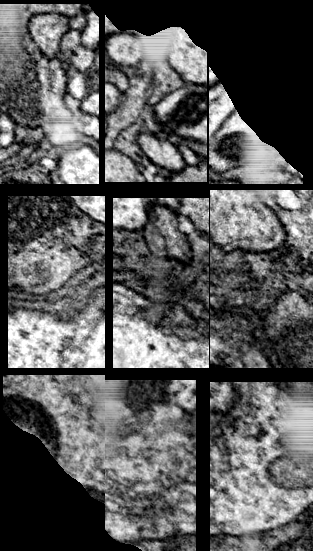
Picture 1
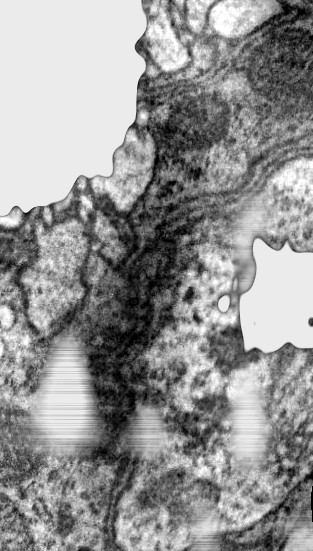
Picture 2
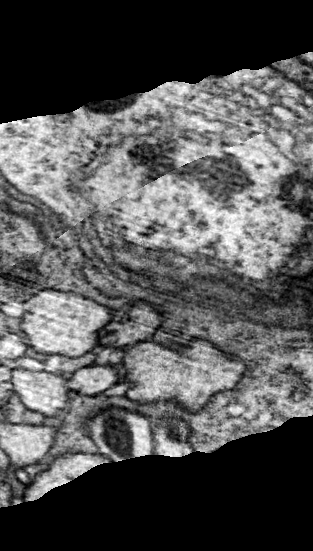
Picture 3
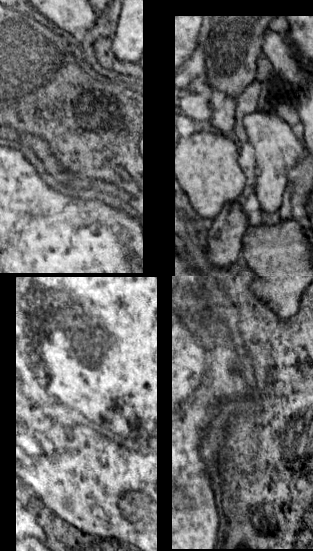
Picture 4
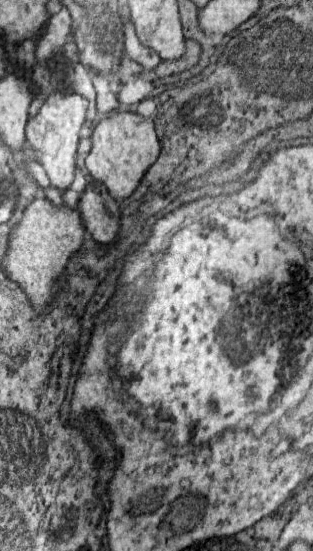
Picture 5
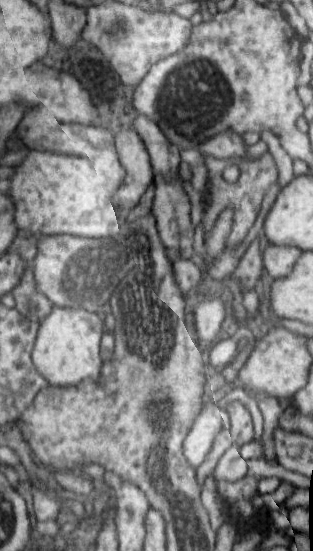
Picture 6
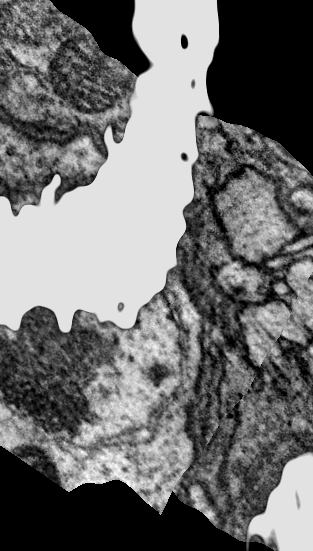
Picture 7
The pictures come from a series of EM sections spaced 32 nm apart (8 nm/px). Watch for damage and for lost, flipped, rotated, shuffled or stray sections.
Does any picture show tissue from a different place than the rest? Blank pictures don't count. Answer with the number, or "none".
6

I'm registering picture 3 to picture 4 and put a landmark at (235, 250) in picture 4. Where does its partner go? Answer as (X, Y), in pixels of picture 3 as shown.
(141, 336)

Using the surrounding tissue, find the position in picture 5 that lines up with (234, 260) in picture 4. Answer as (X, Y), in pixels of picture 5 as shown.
(96, 245)

